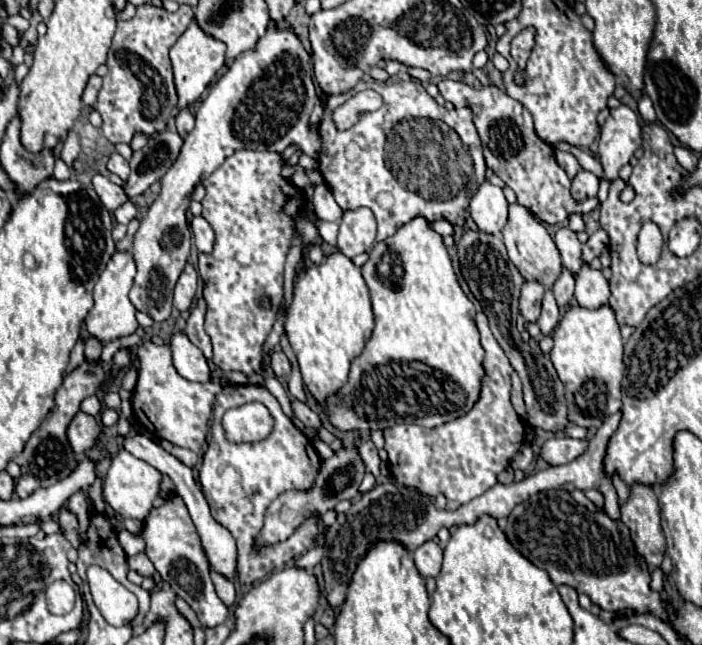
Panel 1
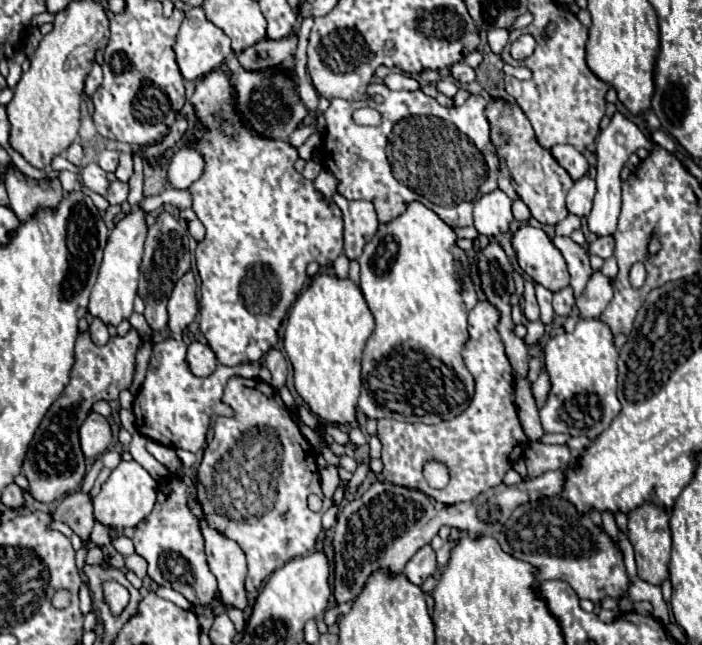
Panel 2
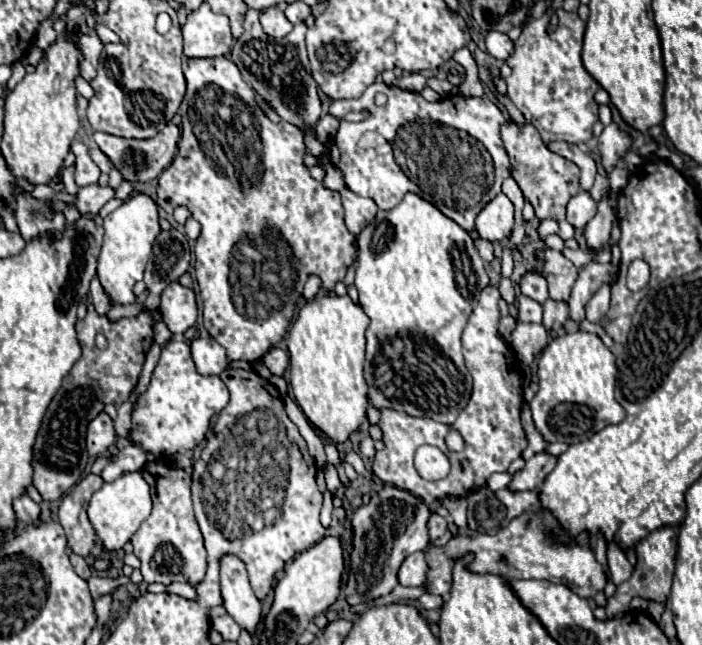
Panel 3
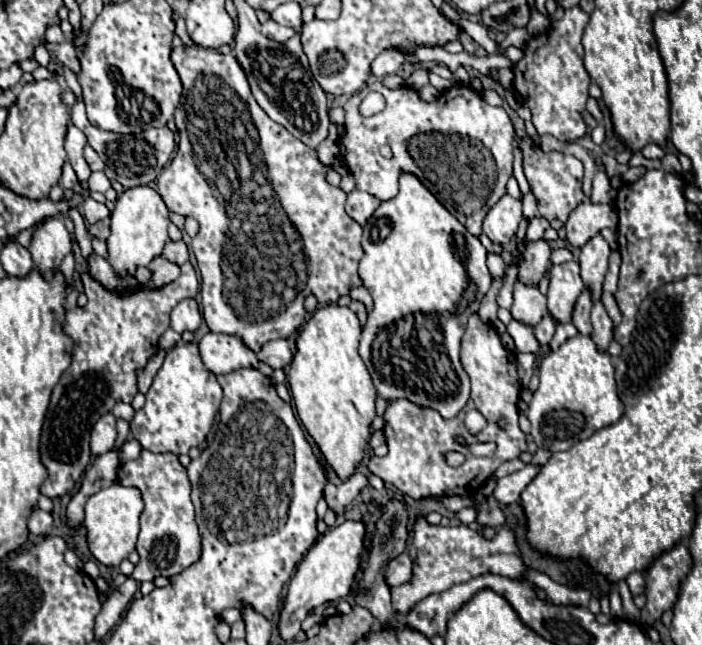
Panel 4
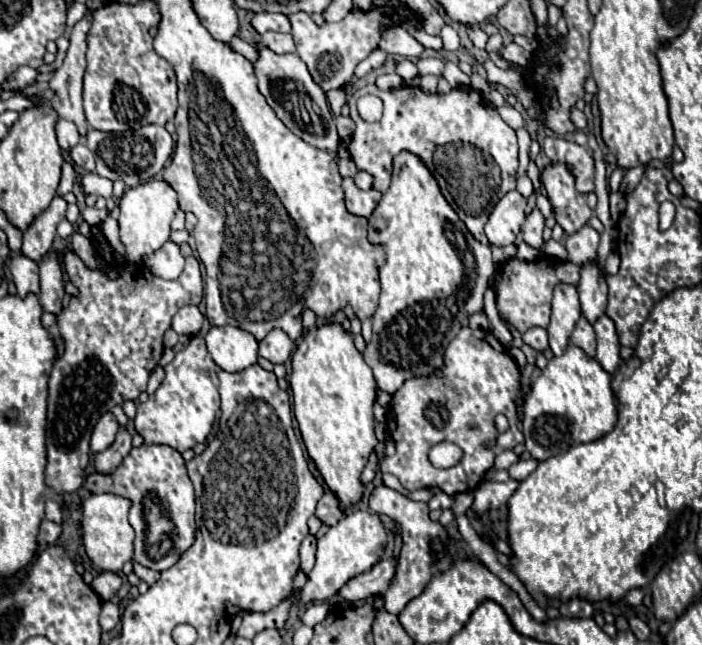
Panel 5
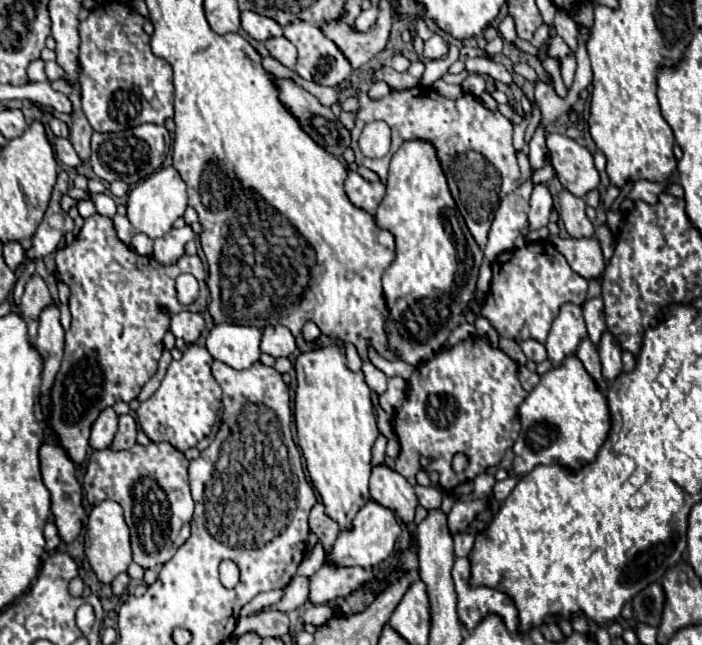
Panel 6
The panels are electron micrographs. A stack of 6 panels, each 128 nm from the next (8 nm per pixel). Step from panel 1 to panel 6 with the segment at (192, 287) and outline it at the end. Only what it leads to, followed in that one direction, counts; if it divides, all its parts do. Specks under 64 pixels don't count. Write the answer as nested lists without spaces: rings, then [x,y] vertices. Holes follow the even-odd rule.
[[[184,310],[184,312],[172,316],[170,330],[176,338],[182,338],[186,344],[194,344],[198,340],[200,332],[204,330],[204,318],[200,314]]]

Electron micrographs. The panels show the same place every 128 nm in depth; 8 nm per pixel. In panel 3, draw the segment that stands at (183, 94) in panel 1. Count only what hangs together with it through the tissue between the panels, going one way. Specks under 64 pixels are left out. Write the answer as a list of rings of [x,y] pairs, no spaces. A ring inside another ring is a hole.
[[[202,2],[198,10],[188,12],[182,36],[184,36],[184,54],[188,58],[224,56],[232,50],[234,44],[228,18],[224,14],[214,14],[208,2]]]

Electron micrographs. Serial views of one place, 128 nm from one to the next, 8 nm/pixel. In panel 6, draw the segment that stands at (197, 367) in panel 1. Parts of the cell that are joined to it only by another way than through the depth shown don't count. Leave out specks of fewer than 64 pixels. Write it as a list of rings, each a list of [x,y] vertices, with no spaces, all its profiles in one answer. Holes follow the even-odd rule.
[[[216,324],[206,338],[206,348],[214,360],[246,370],[260,360],[260,336],[262,332],[256,326]]]

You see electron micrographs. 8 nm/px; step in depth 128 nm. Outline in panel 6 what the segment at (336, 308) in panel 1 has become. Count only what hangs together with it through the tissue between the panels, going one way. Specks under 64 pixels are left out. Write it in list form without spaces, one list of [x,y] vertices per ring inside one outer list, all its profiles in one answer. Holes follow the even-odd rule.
[[[338,346],[304,352],[298,356],[294,368],[298,380],[294,418],[312,488],[320,494],[326,516],[332,518],[340,530],[350,530],[356,512],[370,500],[368,478],[372,446],[380,434],[370,402],[370,388],[362,372],[348,370]]]

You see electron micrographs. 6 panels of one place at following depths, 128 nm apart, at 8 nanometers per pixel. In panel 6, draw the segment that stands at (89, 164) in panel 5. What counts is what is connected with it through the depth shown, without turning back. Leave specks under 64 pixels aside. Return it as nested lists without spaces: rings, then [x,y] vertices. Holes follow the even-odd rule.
[[[52,136],[52,146],[54,146],[56,156],[62,160],[62,164],[72,166],[72,168],[82,166],[82,164],[80,164],[80,158],[76,156],[76,150],[74,150],[74,146],[70,144],[70,140],[68,140],[68,138],[58,138],[58,136]]]

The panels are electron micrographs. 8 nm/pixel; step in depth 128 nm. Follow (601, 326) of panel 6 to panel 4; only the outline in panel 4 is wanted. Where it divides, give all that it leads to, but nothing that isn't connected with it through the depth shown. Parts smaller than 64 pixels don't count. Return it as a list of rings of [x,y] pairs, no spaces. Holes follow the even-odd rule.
[[[598,234],[594,236],[580,254],[580,276],[584,280],[586,290],[592,296],[592,302],[598,302],[602,298],[602,282],[608,272],[608,256],[610,246],[608,242]]]

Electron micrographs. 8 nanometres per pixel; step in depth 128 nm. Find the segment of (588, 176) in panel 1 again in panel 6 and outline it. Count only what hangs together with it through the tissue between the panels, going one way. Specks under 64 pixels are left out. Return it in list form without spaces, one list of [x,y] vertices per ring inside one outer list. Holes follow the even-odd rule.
[[[552,238],[554,246],[566,256],[568,264],[576,274],[586,280],[602,278],[604,276],[604,258],[598,242],[594,238],[580,238],[580,240],[562,240]]]

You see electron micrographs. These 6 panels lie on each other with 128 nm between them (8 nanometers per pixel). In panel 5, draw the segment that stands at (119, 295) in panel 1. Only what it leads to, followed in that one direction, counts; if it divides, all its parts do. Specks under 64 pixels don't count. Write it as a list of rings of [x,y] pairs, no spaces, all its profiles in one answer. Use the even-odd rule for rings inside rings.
[[[152,178],[140,186],[128,188],[120,200],[120,240],[126,246],[126,260],[132,264],[142,262],[142,254],[152,254],[170,238],[170,222],[178,210],[176,190],[158,178]]]

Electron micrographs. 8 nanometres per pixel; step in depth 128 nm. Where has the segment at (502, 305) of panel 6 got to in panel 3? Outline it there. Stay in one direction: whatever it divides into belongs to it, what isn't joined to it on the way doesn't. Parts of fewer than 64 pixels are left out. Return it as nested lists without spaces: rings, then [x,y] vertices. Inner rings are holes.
[[[520,294],[516,298],[516,304],[518,304],[518,314],[520,314],[522,322],[540,322],[542,320],[542,306],[540,306],[540,302]]]

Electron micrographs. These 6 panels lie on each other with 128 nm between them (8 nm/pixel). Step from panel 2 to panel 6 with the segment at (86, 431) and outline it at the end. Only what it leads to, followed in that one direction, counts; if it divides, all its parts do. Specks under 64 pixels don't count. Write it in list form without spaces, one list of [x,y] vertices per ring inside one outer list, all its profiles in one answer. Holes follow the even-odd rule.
[[[104,408],[96,422],[92,424],[92,434],[90,434],[90,446],[94,450],[104,450],[112,444],[114,434],[118,430],[118,414],[112,408]]]

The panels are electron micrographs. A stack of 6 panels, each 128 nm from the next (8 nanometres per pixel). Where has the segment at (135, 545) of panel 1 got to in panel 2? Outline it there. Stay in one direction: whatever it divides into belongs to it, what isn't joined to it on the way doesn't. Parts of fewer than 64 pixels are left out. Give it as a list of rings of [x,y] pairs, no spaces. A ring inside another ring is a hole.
[[[116,536],[116,538],[112,540],[112,544],[114,544],[114,548],[116,548],[122,556],[134,554],[134,544],[132,544],[132,540],[126,538],[126,536]]]

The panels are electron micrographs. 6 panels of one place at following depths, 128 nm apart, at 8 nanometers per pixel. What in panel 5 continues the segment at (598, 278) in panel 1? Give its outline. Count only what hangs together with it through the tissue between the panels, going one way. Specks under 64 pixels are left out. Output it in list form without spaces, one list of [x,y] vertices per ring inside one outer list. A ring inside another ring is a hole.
[[[602,316],[594,324],[594,330],[596,330],[596,340],[598,340],[596,360],[608,374],[614,374],[620,364],[620,342],[618,342],[616,328],[612,320],[608,320],[608,316]]]

